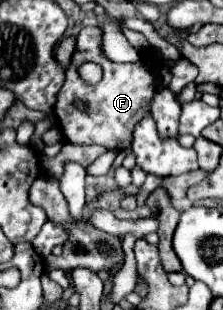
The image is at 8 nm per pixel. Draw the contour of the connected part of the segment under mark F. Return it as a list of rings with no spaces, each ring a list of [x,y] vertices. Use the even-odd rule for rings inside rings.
[[[83,27],[77,35],[77,47],[71,59],[69,69],[65,71],[65,83],[57,95],[57,123],[63,131],[63,137],[69,143],[83,143],[83,145],[103,145],[107,149],[119,149],[131,145],[135,125],[151,113],[151,101],[155,91],[159,89],[159,79],[155,75],[155,67],[161,59],[145,51],[145,63],[109,63],[101,51],[102,31],[100,27]],[[83,61],[99,63],[103,67],[101,83],[89,87],[77,77],[77,67]],[[75,101],[85,103],[85,111],[75,107]]]

